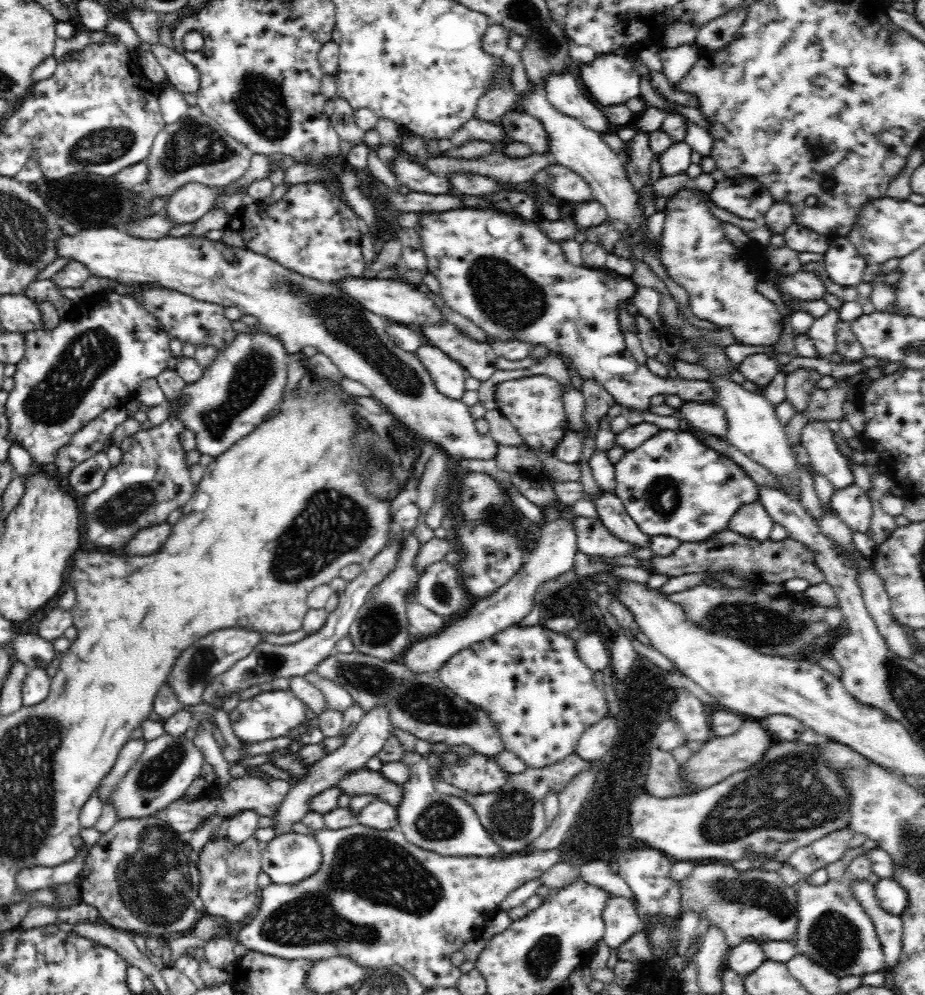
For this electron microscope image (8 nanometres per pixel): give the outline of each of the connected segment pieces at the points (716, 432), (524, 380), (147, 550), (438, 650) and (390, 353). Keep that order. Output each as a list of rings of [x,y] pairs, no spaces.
[[[684,403],[678,412],[700,431],[704,430],[720,439],[724,439],[728,434],[728,420],[719,405]]]
[[[532,375],[499,382],[494,398],[497,410],[506,418],[531,448],[552,453],[569,431],[568,418],[562,405],[563,385],[548,375]]]
[[[167,522],[154,524],[148,528],[140,528],[120,552],[130,556],[153,555],[168,540],[171,530],[172,526]]]
[[[560,518],[541,526],[542,536],[535,548],[532,548],[530,559],[512,575],[507,583],[500,585],[491,595],[473,601],[469,610],[454,617],[438,634],[420,640],[413,640],[404,652],[401,662],[414,673],[436,675],[440,667],[454,654],[472,644],[482,642],[491,636],[506,630],[509,626],[518,625],[534,608],[535,590],[547,580],[555,579],[568,572],[573,566],[578,551],[577,534],[573,529],[571,518]]]
[[[94,227],[82,229],[75,235],[60,236],[56,242],[59,257],[69,257],[88,268],[98,279],[114,280],[126,286],[159,283],[165,289],[182,292],[192,299],[220,304],[223,308],[238,307],[244,315],[258,318],[262,332],[282,341],[288,354],[300,352],[305,347],[314,347],[323,352],[336,364],[342,376],[364,384],[387,410],[400,420],[416,438],[430,441],[452,459],[472,458],[490,460],[497,457],[499,443],[490,434],[480,434],[471,418],[468,406],[461,400],[453,400],[440,394],[432,377],[422,364],[420,357],[399,348],[386,333],[386,320],[375,313],[366,311],[356,300],[344,296],[334,282],[318,281],[304,277],[267,256],[250,249],[231,247],[222,241],[210,240],[204,236],[172,237],[166,235],[159,239],[138,238],[118,227]]]

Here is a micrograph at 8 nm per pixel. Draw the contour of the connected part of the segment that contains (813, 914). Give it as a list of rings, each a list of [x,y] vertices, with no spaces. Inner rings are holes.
[[[801,880],[795,888],[798,928],[794,946],[798,952],[806,953],[815,963],[840,978],[852,974],[862,977],[886,968],[874,923],[860,901],[854,897],[850,885],[830,880],[822,886],[812,886],[807,880]]]

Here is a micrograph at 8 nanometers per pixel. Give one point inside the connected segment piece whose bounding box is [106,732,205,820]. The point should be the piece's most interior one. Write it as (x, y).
(169, 764)

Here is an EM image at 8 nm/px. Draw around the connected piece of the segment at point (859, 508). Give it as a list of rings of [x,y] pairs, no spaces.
[[[855,483],[834,489],[830,506],[850,530],[865,534],[870,531],[873,504],[866,491]]]

